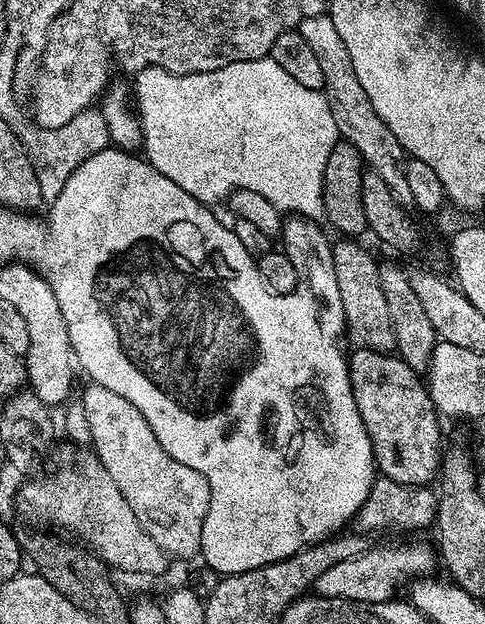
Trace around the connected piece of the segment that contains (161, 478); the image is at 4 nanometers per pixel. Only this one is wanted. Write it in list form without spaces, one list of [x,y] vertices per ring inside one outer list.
[[[95,383],[85,384],[84,395],[80,398],[80,404],[86,411],[86,423],[90,423],[90,435],[92,436],[90,445],[94,450],[94,456],[100,462],[105,471],[114,479],[114,487],[122,491],[122,499],[134,511],[138,523],[162,547],[162,551],[168,554],[169,558],[180,561],[188,561],[193,556],[199,554],[202,543],[202,523],[206,519],[206,511],[210,511],[210,483],[194,467],[186,467],[186,463],[178,463],[166,451],[162,451],[162,443],[154,439],[154,431],[150,431],[150,423],[142,419],[142,411],[134,407],[134,403],[129,403],[127,399],[122,399],[122,395],[117,395],[115,391],[110,391],[110,387],[102,387]]]

